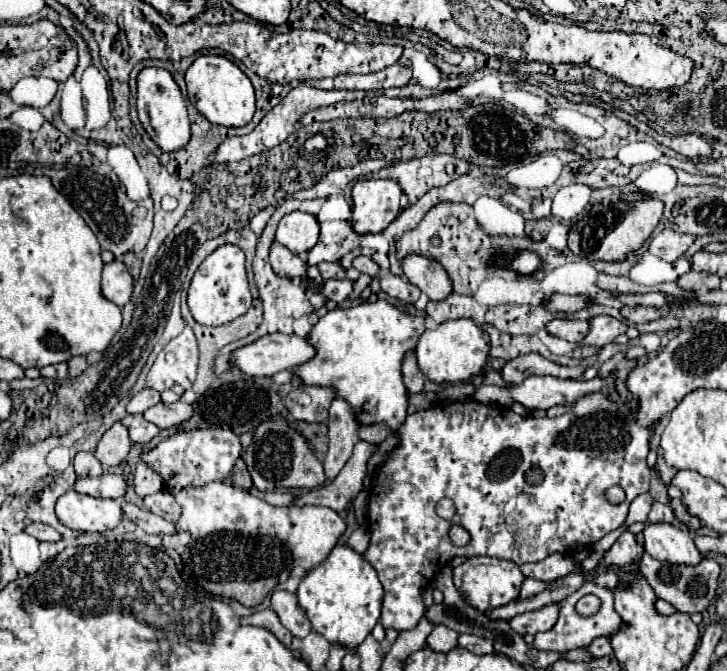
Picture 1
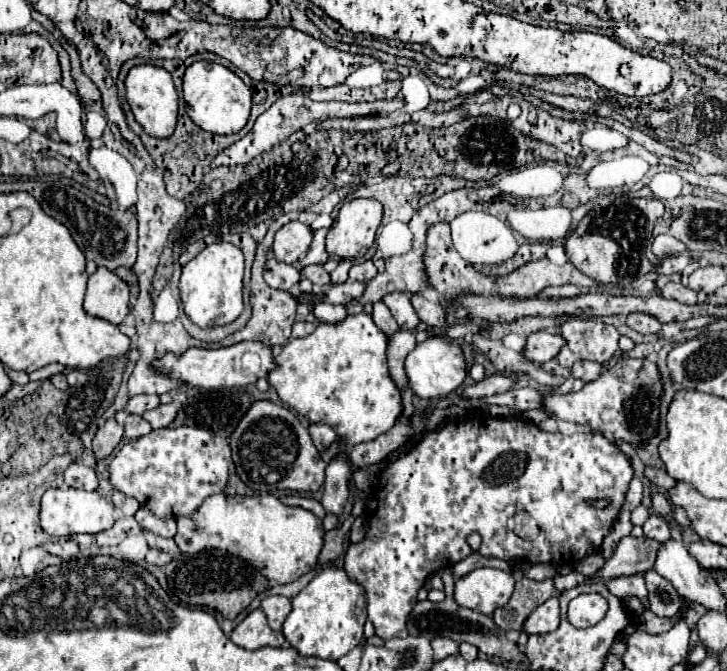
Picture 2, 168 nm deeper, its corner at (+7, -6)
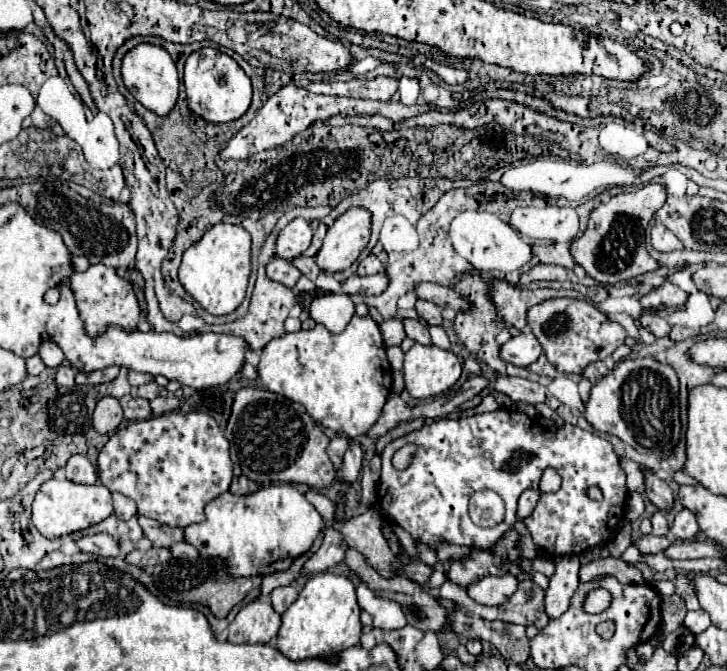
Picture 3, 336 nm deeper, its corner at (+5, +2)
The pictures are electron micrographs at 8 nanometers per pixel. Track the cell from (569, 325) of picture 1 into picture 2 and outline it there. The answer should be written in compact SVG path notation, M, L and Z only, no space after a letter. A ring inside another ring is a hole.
M538 331L528 337L524 353L534 363L542 365L542 363L554 359L564 345L566 345L566 339L562 335L552 333L552 331Z

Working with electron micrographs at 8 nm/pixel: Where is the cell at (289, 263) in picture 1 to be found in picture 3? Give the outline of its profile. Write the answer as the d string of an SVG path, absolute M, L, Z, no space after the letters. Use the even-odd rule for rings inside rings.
M274 257L274 259L266 265L266 275L268 275L268 279L278 281L278 283L282 283L282 285L286 285L286 287L294 287L302 273L300 273L290 261L280 259L280 257Z

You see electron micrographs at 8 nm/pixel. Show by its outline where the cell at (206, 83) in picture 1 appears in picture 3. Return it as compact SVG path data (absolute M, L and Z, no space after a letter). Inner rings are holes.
M204 47L200 51L194 51L184 65L184 87L188 95L188 107L200 115L204 121L210 123L228 123L234 119L240 119L252 99L252 85L244 69L226 53Z

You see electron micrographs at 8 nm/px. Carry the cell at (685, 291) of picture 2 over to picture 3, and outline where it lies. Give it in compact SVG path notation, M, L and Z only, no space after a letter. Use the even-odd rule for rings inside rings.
M662 283L658 289L650 291L648 295L644 295L644 297L640 299L640 307L642 307L642 313L660 311L660 309L664 309L664 307L684 307L686 297L688 297L688 295L686 295L678 285Z

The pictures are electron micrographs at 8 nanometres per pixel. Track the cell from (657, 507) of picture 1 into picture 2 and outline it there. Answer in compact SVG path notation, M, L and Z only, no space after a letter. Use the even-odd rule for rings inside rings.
M650 515L648 521L644 523L644 535L662 543L662 541L670 539L670 527L668 527L668 523L666 523L664 517Z

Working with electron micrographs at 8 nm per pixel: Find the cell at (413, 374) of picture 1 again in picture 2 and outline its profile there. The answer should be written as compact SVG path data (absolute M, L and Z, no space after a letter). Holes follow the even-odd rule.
M398 329L390 337L388 345L388 367L390 367L390 377L396 383L398 389L408 387L408 375L404 371L404 359L406 355L416 347L416 337L412 331Z

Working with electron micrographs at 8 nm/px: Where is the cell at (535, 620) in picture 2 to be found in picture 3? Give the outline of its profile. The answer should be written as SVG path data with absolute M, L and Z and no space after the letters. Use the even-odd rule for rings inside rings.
M576 555L556 557L556 571L550 577L550 587L546 591L546 613L550 619L560 617L570 607L570 599L580 583L578 571L580 561Z

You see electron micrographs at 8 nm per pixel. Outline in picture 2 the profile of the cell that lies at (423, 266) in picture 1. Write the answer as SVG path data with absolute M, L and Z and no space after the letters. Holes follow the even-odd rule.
M414 293L410 297L420 321L424 321L426 325L430 327L444 327L446 325L446 313L442 309L440 303L432 303L432 301L426 301L422 293Z

